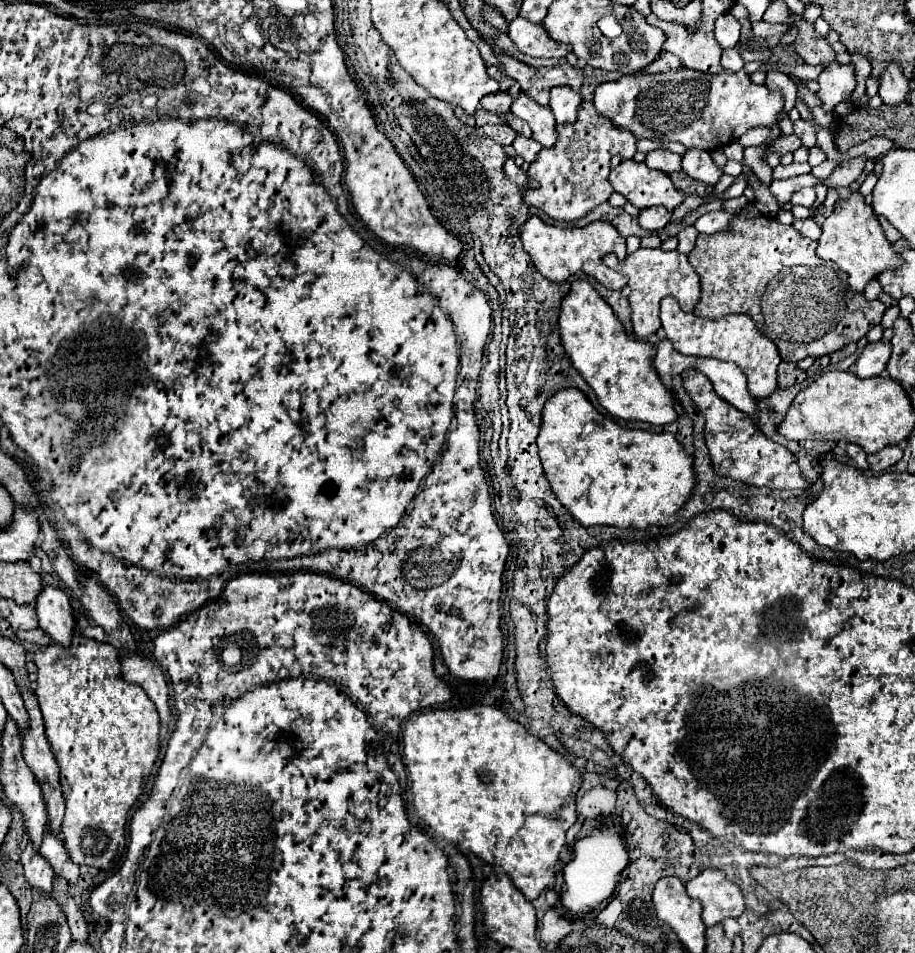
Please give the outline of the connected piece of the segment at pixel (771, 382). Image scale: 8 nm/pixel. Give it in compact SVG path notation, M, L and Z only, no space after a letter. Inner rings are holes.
M665 297L661 301L661 321L667 333L667 339L673 343L675 351L681 355L695 357L713 357L721 361L733 361L747 377L749 393L757 399L769 397L777 389L777 365L781 363L777 347L759 333L749 315L727 315L721 319L701 319L693 313L685 313L677 299Z

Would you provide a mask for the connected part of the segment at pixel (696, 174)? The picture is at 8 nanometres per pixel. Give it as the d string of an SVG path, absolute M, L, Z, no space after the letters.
M689 149L683 155L683 173L687 173L691 179L703 181L707 185L715 185L719 177L723 175L723 169L719 169L711 155L701 149Z

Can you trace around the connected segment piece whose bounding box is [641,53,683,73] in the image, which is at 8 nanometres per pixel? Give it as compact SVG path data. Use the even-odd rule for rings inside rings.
M663 53L655 63L651 63L647 69L643 69L641 73L665 73L665 71L677 71L683 69L683 63L679 57L673 57L671 53Z

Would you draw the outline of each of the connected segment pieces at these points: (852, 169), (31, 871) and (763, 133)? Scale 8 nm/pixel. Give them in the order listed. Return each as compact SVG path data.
M859 155L859 157L851 159L845 165L837 165L833 169L833 173L825 181L821 181L821 183L825 183L827 187L849 187L853 181L859 179L859 175L861 175L861 171L865 167L865 161L867 161L867 157Z
M31 843L25 845L21 853L21 863L25 867L25 879L29 881L29 885L39 889L41 893L51 891L53 875L55 875L53 867L49 867L49 861L39 851L35 851Z
M755 127L755 129L749 129L743 139L741 139L741 145L743 147L751 147L751 145L761 145L767 137L769 137L769 131L771 129L761 129L761 127Z

